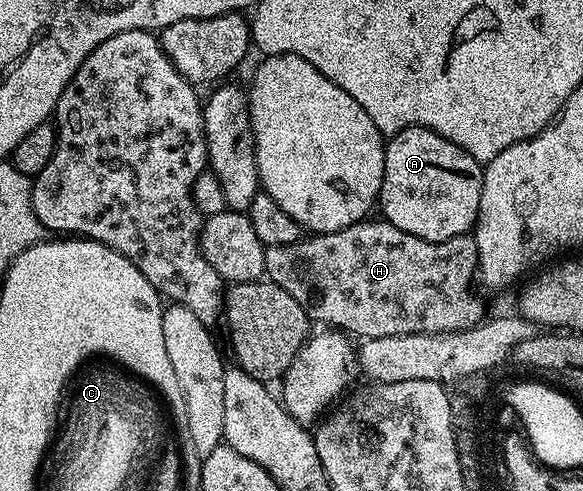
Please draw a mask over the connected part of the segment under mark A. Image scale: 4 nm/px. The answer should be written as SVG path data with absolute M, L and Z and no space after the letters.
M414 124L390 137L385 144L385 174L377 208L382 219L389 221L397 230L413 234L425 242L449 242L449 238L468 235L475 227L475 219L481 206L481 186L484 165L473 159L461 146L441 138L431 128Z

